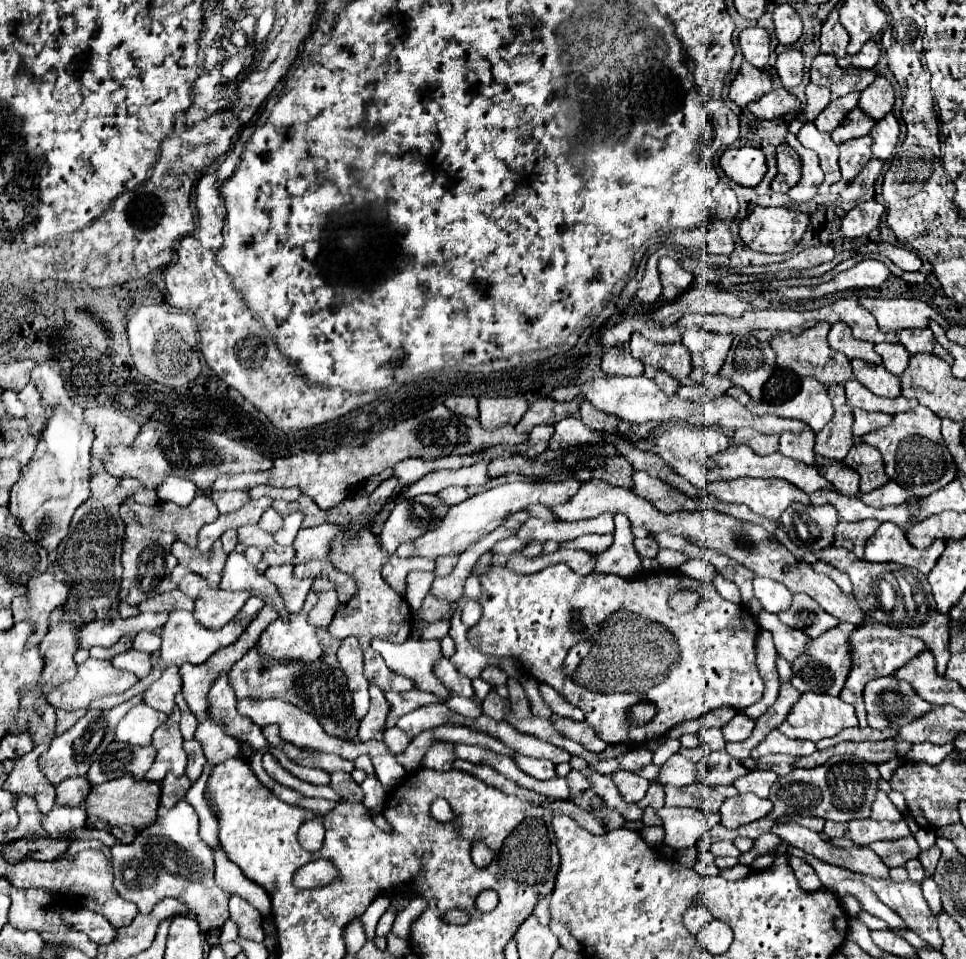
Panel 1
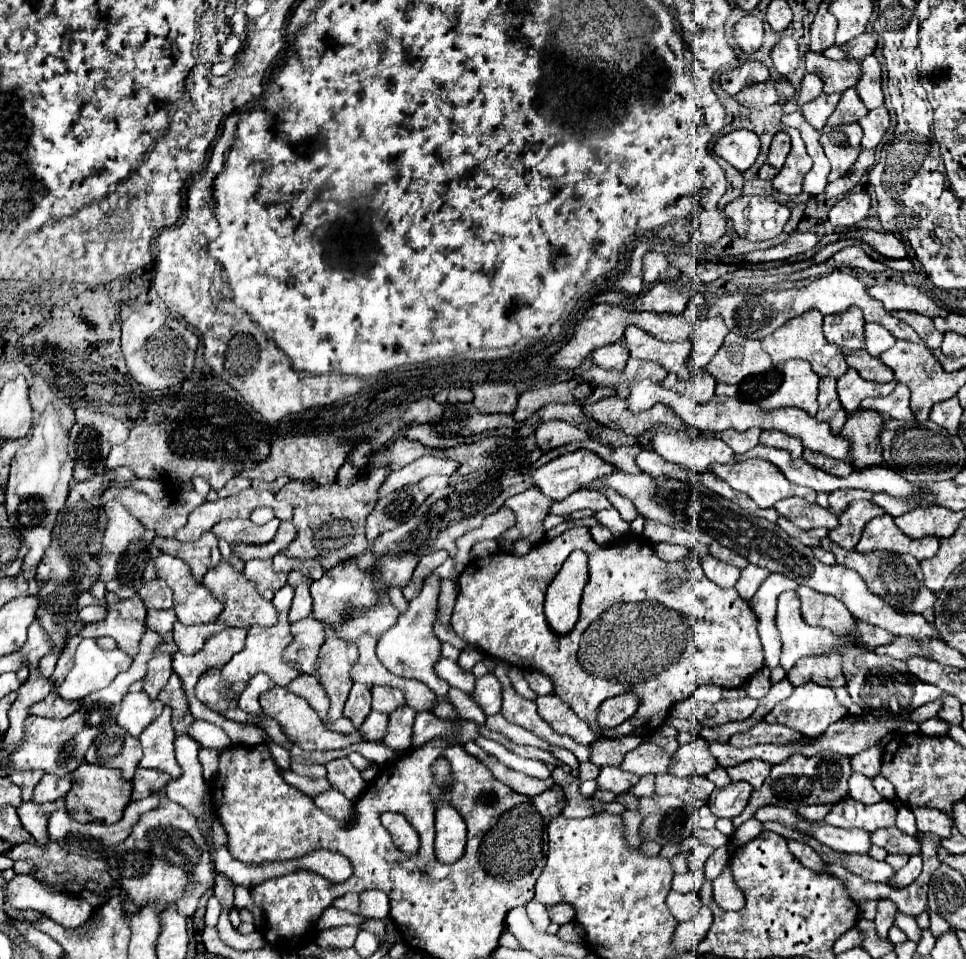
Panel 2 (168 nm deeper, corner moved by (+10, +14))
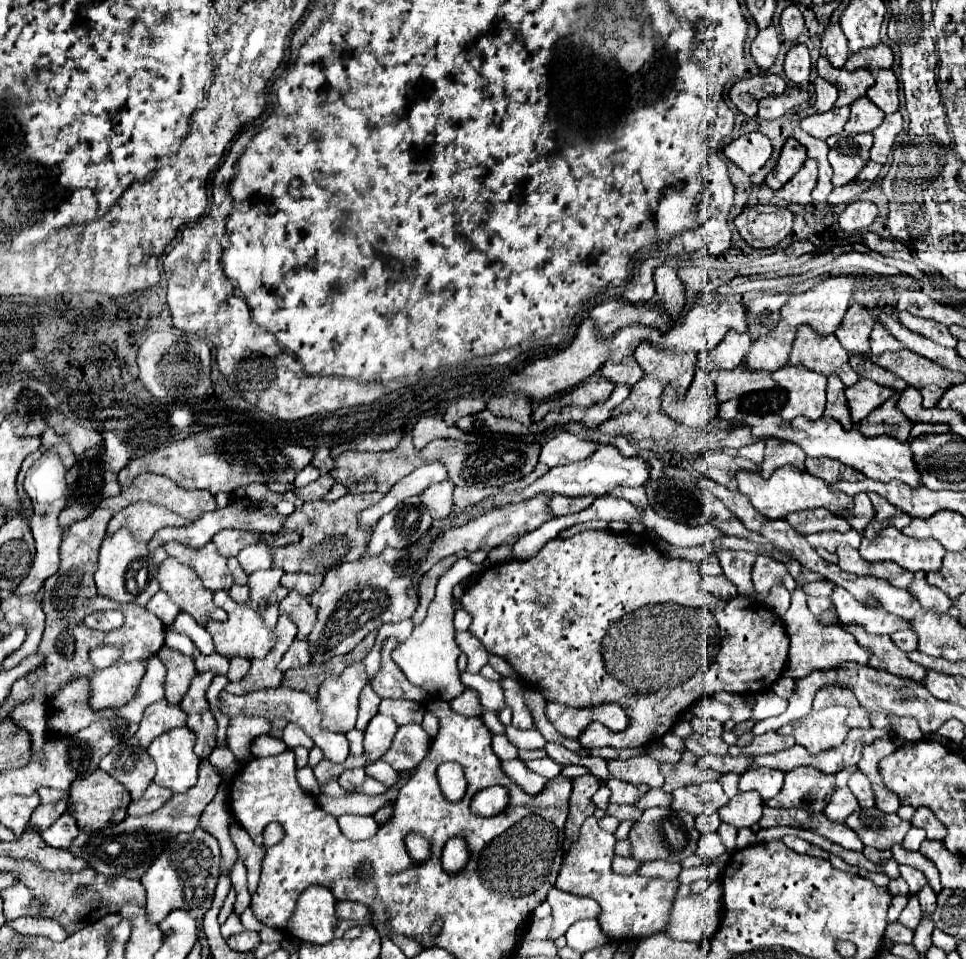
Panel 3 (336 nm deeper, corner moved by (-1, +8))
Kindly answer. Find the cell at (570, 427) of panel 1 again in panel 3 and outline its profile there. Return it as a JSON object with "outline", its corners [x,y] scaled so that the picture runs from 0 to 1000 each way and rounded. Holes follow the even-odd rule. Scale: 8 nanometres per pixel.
{"outline":[[[581,450],[575,457],[570,457],[566,463],[562,463],[558,482],[566,484],[568,488],[575,488],[575,486],[604,480],[604,478],[612,475],[618,467],[620,465],[616,461],[608,461],[589,450]]]}

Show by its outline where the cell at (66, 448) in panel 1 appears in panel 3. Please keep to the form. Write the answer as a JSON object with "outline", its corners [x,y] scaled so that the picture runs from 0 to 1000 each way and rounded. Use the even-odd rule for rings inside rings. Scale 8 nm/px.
{"outline":[[[51,467],[42,473],[40,480],[36,480],[36,484],[28,490],[26,494],[26,503],[24,503],[24,509],[32,521],[32,528],[34,528],[34,538],[30,540],[30,548],[32,548],[32,557],[36,561],[36,567],[38,567],[38,578],[36,578],[36,584],[34,584],[34,590],[32,590],[32,596],[28,599],[28,603],[13,615],[13,619],[22,621],[22,619],[38,619],[40,613],[45,611],[47,603],[55,601],[59,594],[61,594],[61,569],[63,569],[63,563],[65,563],[65,551],[61,548],[61,534],[69,528],[71,523],[71,505],[67,501],[69,496],[69,488],[65,486],[61,473],[57,471],[57,467]]]}

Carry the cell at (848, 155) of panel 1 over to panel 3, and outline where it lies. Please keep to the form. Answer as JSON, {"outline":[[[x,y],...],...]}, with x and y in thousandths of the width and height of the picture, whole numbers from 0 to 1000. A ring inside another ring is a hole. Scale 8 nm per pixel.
{"outline":[[[864,140],[856,146],[858,169],[862,173],[862,192],[879,192],[900,167],[900,156],[904,152],[902,140]]]}

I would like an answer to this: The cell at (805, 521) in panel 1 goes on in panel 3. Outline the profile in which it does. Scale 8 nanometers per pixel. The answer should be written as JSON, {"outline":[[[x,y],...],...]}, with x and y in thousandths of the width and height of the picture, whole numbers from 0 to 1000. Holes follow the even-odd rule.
{"outline":[[[825,532],[823,536],[815,536],[813,542],[827,555],[827,557],[842,557],[842,555],[854,555],[854,553],[866,553],[866,555],[879,555],[881,548],[873,538],[860,536],[858,532]]]}

